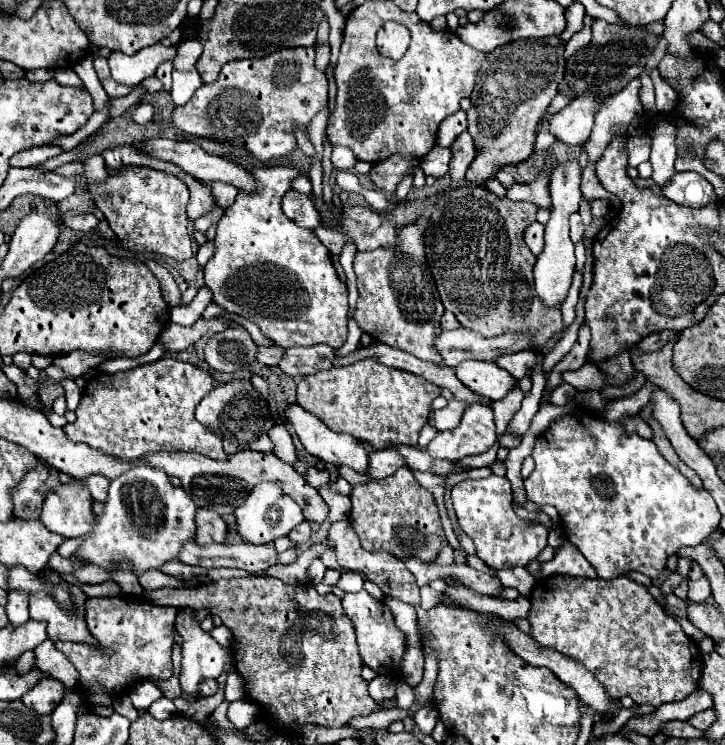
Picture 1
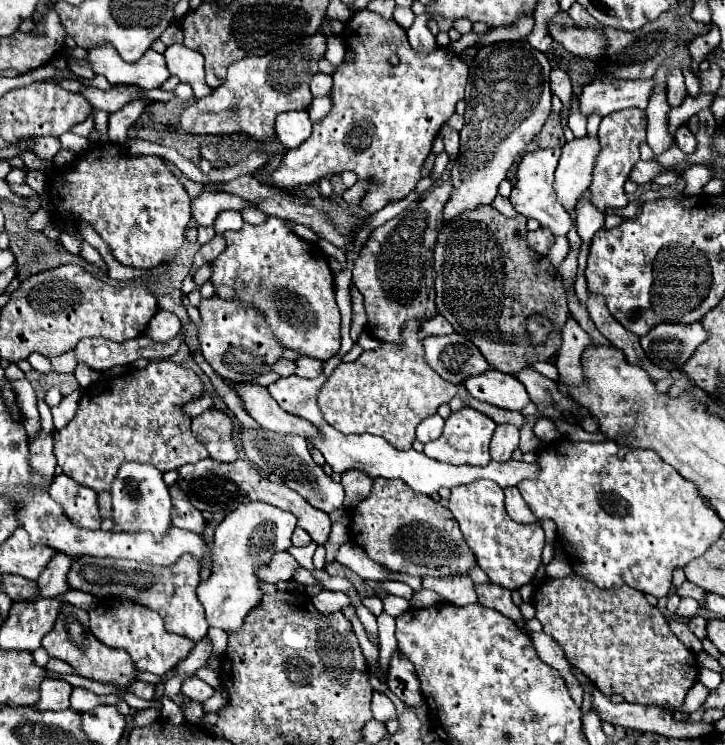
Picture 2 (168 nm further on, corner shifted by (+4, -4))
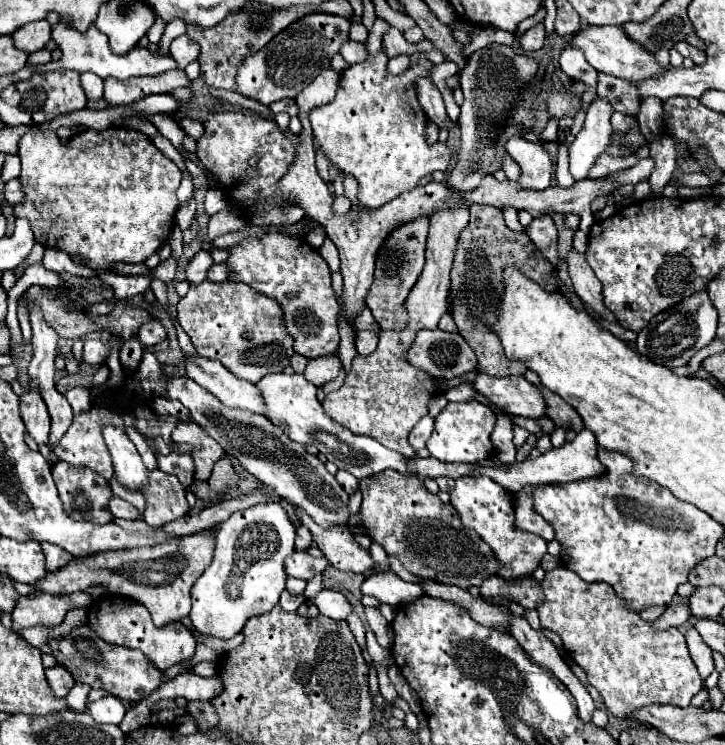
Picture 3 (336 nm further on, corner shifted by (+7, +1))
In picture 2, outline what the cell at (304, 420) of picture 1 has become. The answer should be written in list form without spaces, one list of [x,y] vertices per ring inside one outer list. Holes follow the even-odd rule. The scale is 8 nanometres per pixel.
[[[234,383],[232,389],[240,397],[244,411],[264,429],[276,433],[294,433],[300,437],[314,437],[316,429],[312,423],[286,413],[266,391],[256,383]]]

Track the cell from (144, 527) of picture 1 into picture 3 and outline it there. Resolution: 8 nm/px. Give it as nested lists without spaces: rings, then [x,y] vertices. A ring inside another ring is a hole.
[[[105,428],[103,438],[113,458],[115,478],[129,492],[141,492],[139,488],[145,486],[149,480],[149,470],[143,464],[135,444],[121,432],[121,428]]]

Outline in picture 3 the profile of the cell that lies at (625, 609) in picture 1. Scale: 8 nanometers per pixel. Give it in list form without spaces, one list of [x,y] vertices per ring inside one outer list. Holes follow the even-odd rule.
[[[555,568],[545,574],[541,582],[541,590],[545,594],[545,600],[537,606],[541,626],[547,630],[553,630],[561,636],[563,648],[569,654],[573,662],[577,662],[589,678],[589,684],[599,690],[599,694],[605,700],[607,710],[617,716],[625,718],[633,710],[647,706],[647,704],[673,704],[673,706],[689,706],[691,698],[703,688],[703,682],[699,678],[699,672],[689,656],[687,644],[683,634],[677,628],[667,630],[655,630],[653,622],[647,622],[641,618],[639,612],[631,610],[623,598],[619,598],[613,588],[605,582],[589,584],[575,576],[575,572],[567,568]]]

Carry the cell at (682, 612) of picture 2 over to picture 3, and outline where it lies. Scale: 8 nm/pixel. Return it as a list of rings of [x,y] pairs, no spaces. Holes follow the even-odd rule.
[[[679,602],[677,606],[667,606],[667,610],[663,612],[663,616],[659,616],[655,622],[653,622],[653,626],[657,628],[657,630],[665,630],[665,628],[677,628],[677,626],[681,626],[683,622],[687,622],[691,618],[691,610],[689,610],[689,606],[687,604],[683,604],[683,602]]]

